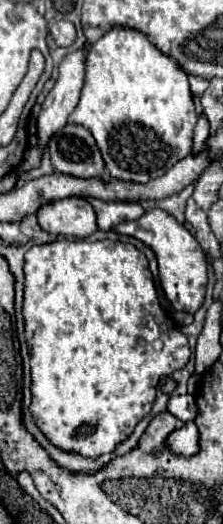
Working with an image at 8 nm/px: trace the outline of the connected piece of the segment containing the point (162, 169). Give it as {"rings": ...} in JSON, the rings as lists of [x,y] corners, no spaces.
{"rings":[[[113,27],[87,51],[85,69],[87,75],[81,99],[75,111],[69,115],[69,123],[81,125],[91,131],[103,155],[105,167],[113,179],[149,183],[149,179],[159,179],[175,163],[191,153],[197,111],[189,91],[187,75],[171,57],[163,55],[155,45],[151,45],[143,33],[135,29]]]}

